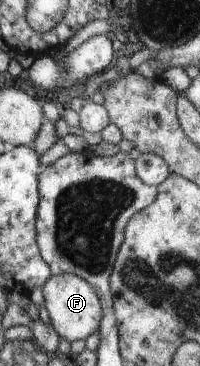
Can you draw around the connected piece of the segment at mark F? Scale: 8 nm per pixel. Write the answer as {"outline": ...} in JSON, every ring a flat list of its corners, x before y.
{"outline":[[62,273,50,277,41,290,44,294,44,305,50,314,51,325,54,325,61,339,69,342,84,341,100,329,104,311,101,309,101,299,98,298,97,291,89,282,76,275]]}

